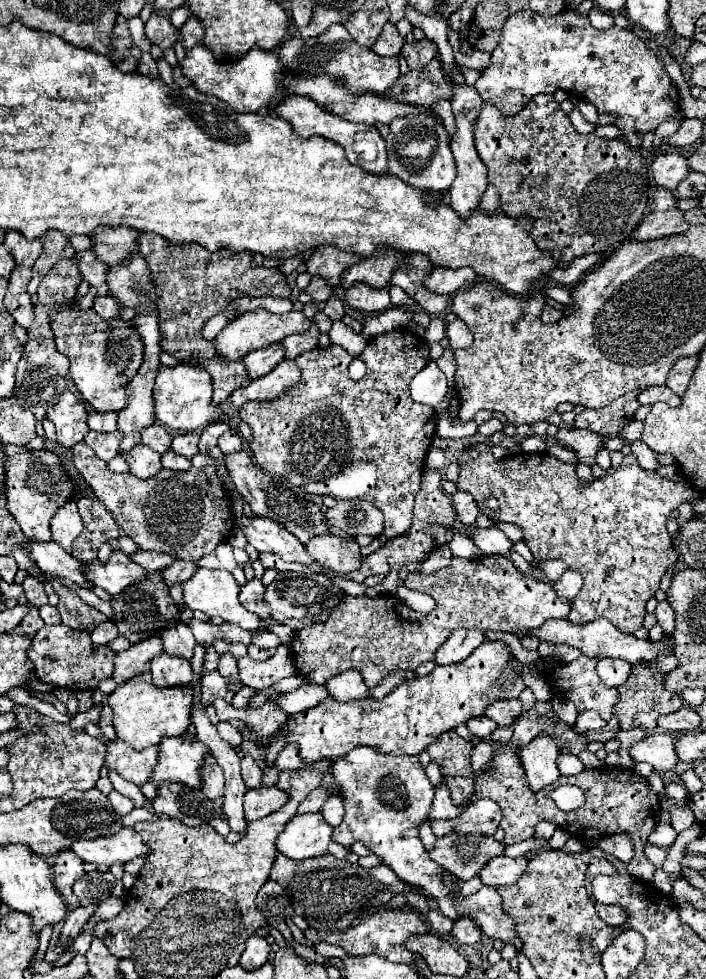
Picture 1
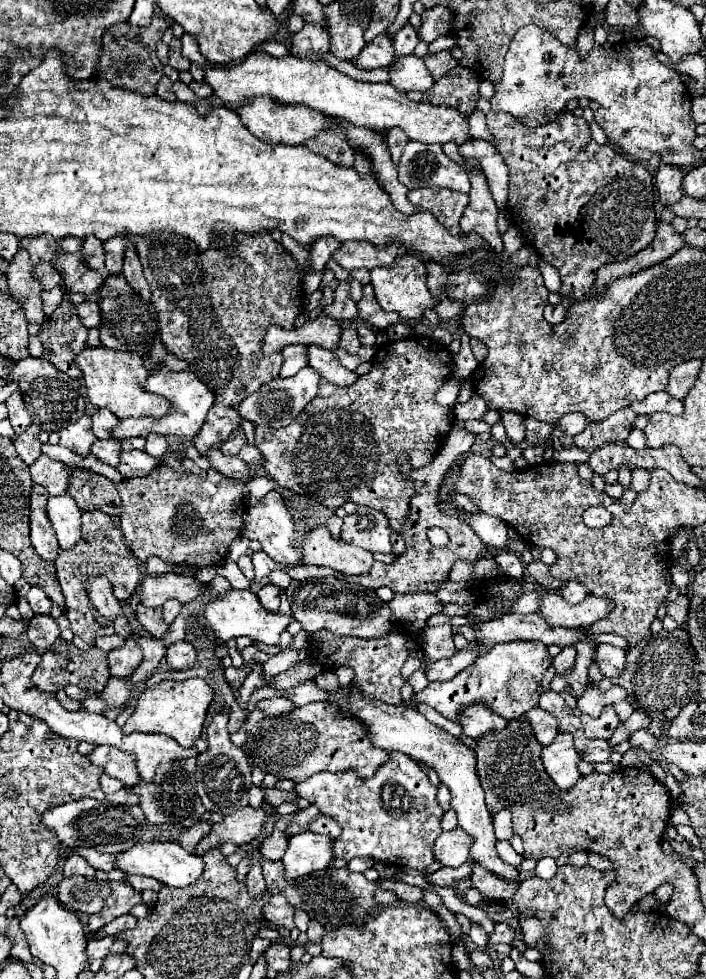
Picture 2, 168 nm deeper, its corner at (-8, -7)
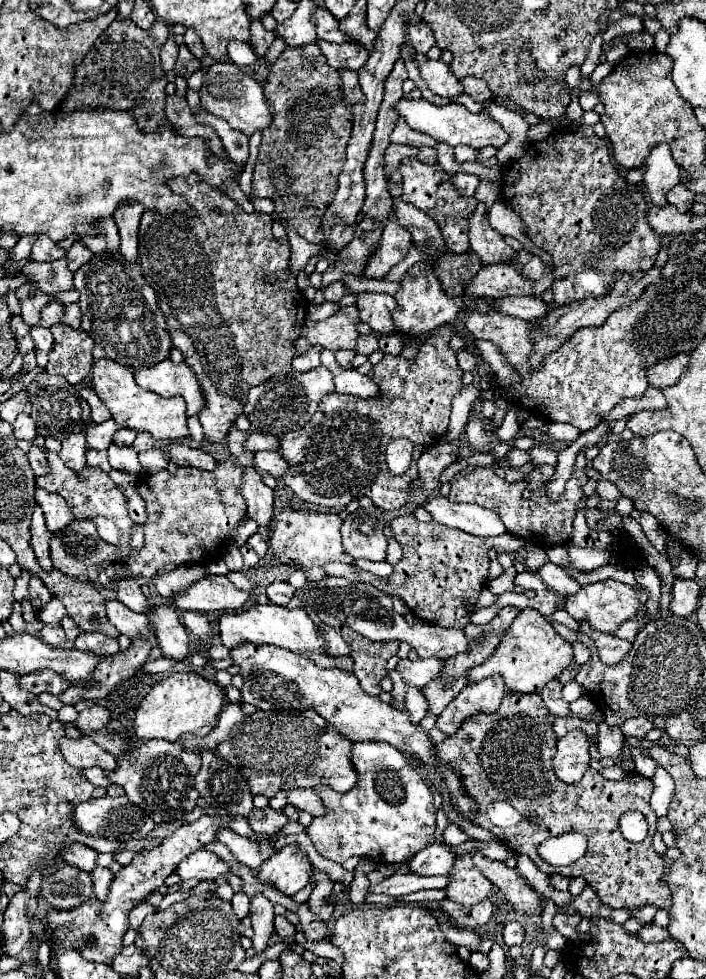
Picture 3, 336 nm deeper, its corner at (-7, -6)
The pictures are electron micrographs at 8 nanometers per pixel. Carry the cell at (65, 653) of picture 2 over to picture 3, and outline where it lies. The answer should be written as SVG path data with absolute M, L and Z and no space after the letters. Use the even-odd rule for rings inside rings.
M37 670L37 672L21 676L19 686L23 686L23 690L27 690L31 694L49 692L53 696L59 696L61 692L65 692L69 688L69 682L65 678L59 678L59 674L55 674L51 670Z

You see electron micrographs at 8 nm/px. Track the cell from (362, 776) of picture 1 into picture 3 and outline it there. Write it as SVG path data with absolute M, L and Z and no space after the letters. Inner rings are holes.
M355 742L351 762L359 776L355 788L345 794L321 786L317 790L327 814L313 818L307 828L315 850L323 858L339 864L351 856L401 864L407 856L433 844L433 794L405 754L387 742Z

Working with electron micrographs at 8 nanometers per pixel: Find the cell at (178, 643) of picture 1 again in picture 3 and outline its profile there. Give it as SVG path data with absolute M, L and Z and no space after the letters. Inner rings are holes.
M121 578L117 582L117 590L115 590L115 598L119 602L123 602L127 608L135 610L135 612L149 612L149 604L147 598L143 596L141 588L137 582L133 582L133 578Z

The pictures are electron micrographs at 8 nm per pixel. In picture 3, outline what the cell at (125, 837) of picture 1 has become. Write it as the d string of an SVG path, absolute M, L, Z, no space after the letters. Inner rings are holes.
M197 850L189 854L175 872L181 880L197 878L197 880L217 880L221 874L229 874L231 866L217 854L209 850Z

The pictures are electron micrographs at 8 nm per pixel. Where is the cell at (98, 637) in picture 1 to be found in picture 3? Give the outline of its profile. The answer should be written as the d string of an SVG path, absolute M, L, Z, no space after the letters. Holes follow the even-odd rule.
M81 632L75 638L75 648L89 650L89 652L95 652L95 654L101 654L101 656L113 656L113 654L119 652L117 640L103 636L99 632Z

